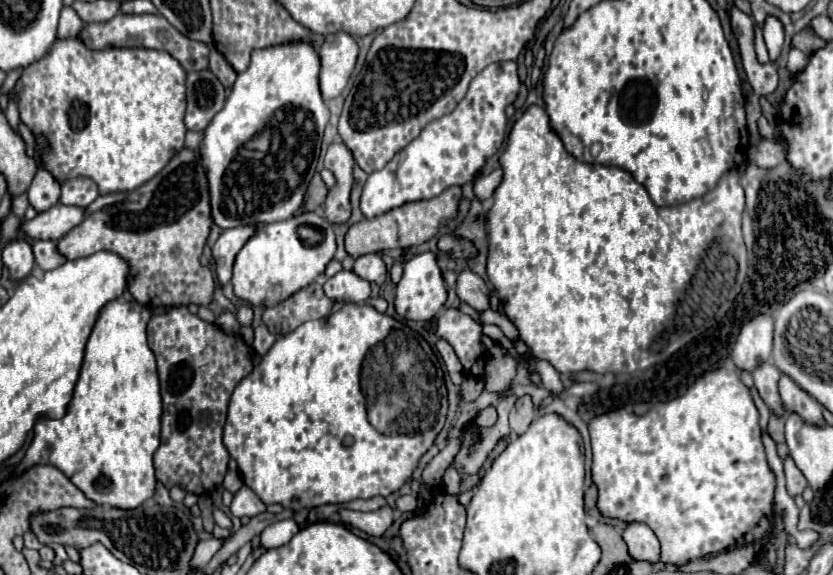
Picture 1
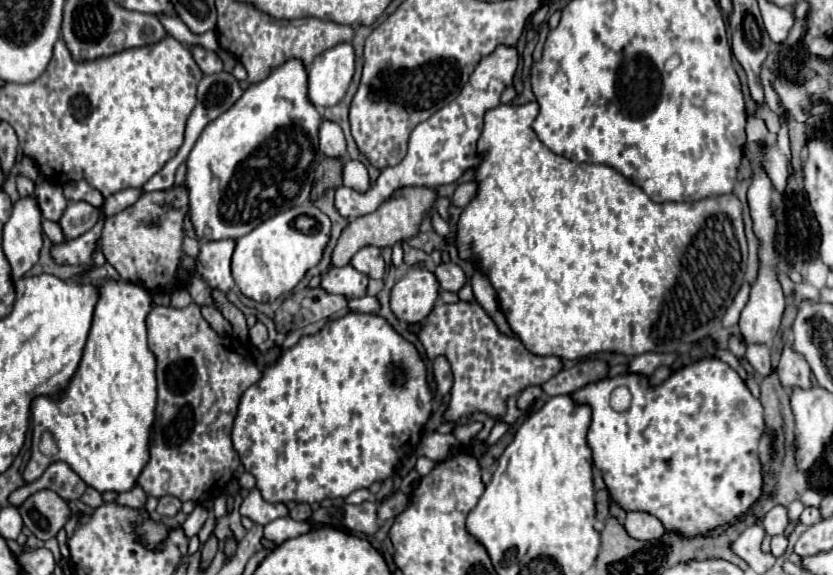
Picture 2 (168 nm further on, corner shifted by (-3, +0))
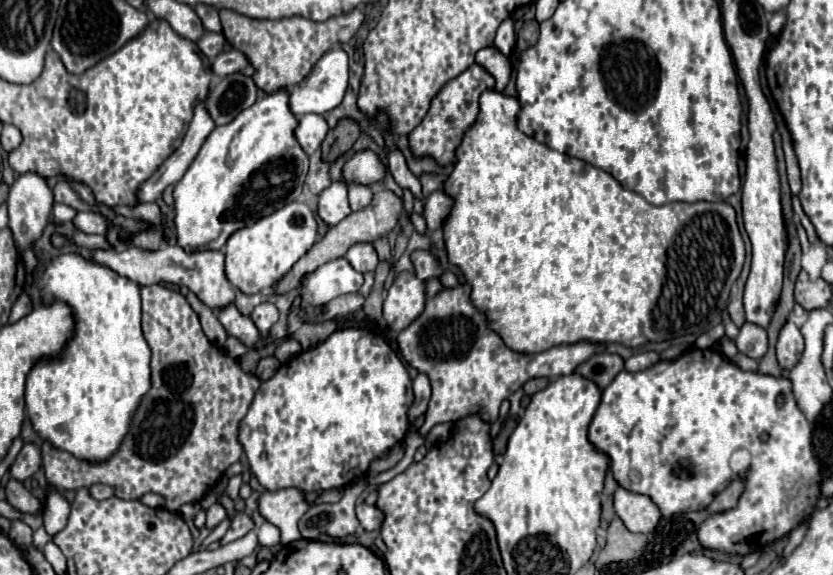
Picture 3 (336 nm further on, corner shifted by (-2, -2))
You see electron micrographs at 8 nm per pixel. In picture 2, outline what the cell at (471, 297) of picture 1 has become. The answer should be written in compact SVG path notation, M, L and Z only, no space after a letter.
M449 262L449 264L439 264L439 266L433 270L433 274L435 274L439 286L441 286L443 290L449 290L449 292L457 292L457 290L467 282L463 270L461 270L457 264L451 264L451 262Z

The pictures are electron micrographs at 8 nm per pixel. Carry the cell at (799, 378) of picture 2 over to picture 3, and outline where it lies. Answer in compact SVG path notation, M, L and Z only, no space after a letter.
M788 320L786 326L780 330L780 338L778 338L778 346L776 346L780 368L792 370L798 364L798 360L802 358L802 350L804 350L804 338L802 338L800 330L796 328L796 324Z

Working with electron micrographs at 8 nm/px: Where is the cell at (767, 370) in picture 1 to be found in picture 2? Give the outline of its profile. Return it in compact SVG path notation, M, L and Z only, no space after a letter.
M747 344L747 360L757 374L767 376L771 372L771 358L767 344Z

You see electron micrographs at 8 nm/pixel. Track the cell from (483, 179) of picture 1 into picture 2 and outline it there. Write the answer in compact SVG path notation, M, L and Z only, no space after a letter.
M475 182L459 184L457 190L453 192L453 204L459 206L459 208L465 208L471 202L471 198L475 196L475 192L477 192L477 184Z

